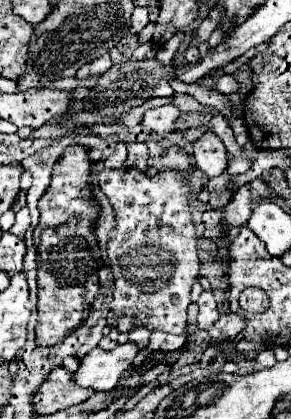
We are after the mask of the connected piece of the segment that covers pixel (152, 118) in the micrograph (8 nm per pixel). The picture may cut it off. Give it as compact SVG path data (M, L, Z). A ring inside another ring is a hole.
M164 105L164 107L156 107L156 109L150 109L146 111L144 115L144 125L150 127L154 133L158 135L166 135L170 133L176 117L180 115L180 109L174 107L174 105Z

